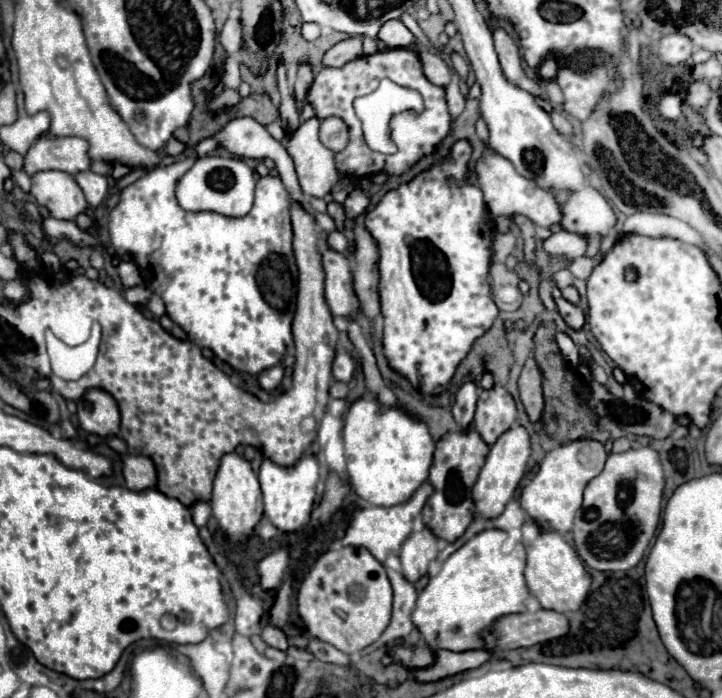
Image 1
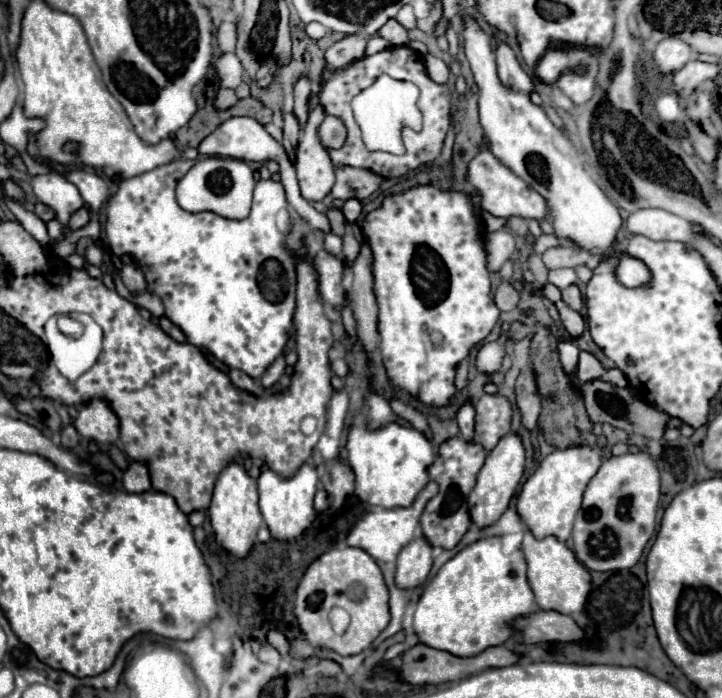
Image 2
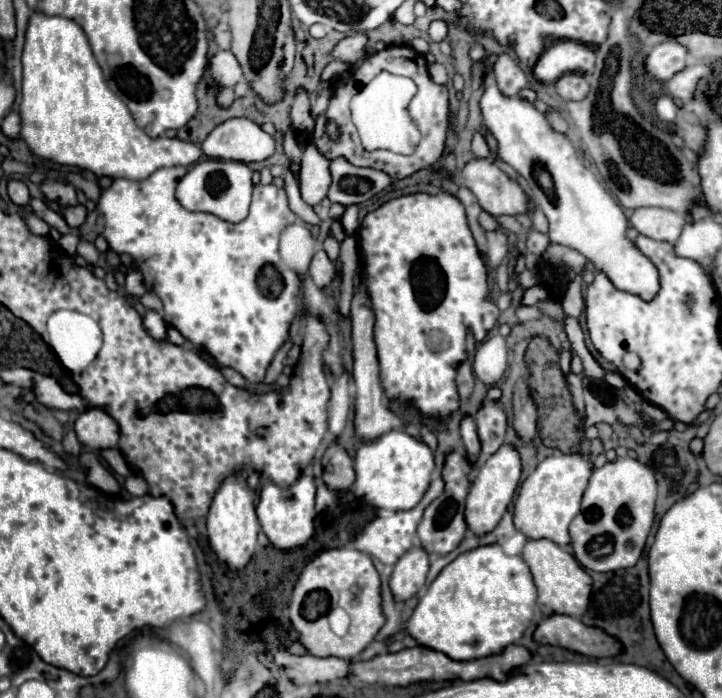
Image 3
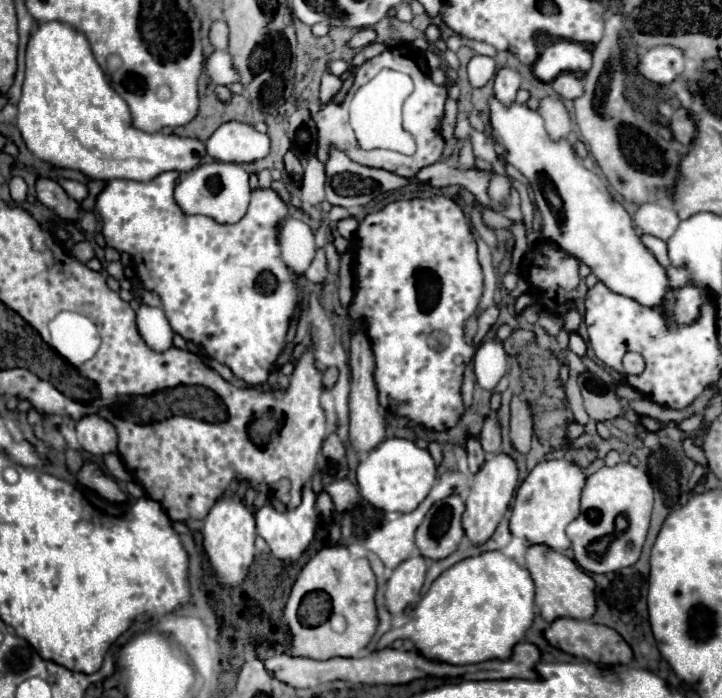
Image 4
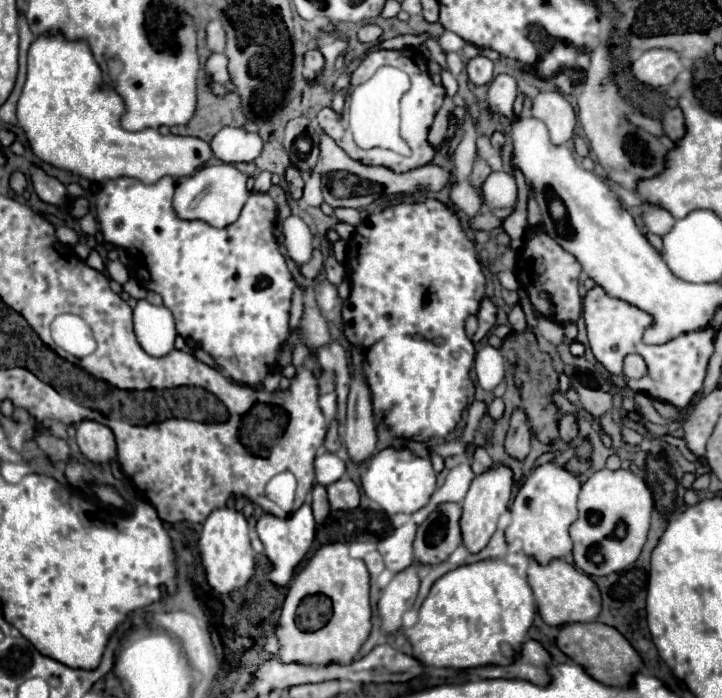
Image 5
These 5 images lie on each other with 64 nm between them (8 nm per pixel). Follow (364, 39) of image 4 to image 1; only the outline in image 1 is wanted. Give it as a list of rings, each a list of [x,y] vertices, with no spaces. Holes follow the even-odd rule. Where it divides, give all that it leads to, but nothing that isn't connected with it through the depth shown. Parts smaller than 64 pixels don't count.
[[[348,38],[338,42],[332,50],[326,52],[322,66],[344,66],[346,62],[354,60],[356,56],[362,56],[362,40],[360,38]]]

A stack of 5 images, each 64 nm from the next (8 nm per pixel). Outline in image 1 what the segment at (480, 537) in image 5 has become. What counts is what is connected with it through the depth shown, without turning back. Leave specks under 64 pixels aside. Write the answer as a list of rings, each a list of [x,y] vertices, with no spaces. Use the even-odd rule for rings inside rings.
[[[514,424],[490,448],[486,464],[480,470],[478,482],[472,488],[472,498],[474,498],[476,510],[478,510],[478,514],[482,518],[496,518],[496,516],[500,516],[500,512],[504,510],[506,502],[514,496],[514,490],[518,488],[518,484],[520,484],[520,480],[522,480],[522,476],[526,472],[526,464],[528,464],[530,454],[532,454],[530,436],[528,436],[528,432],[526,432],[526,428],[522,424]]]

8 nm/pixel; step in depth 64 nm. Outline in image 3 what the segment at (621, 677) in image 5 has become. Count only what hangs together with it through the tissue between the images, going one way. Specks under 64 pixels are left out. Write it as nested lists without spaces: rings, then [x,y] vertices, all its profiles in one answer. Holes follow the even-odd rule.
[[[562,614],[544,616],[538,622],[532,638],[540,644],[562,646],[592,658],[614,658],[620,652],[620,644],[616,642],[616,638],[604,634],[598,628],[584,626],[572,616]]]

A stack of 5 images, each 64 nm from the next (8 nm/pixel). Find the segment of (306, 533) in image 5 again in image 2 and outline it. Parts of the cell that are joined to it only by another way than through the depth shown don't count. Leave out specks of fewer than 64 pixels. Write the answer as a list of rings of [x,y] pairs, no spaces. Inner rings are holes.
[[[304,462],[294,476],[282,478],[268,466],[262,468],[262,474],[258,478],[258,492],[260,492],[260,510],[262,516],[272,532],[272,536],[280,540],[294,540],[302,536],[306,528],[312,526],[314,522],[314,494],[318,486],[318,474],[316,468],[310,462]]]

